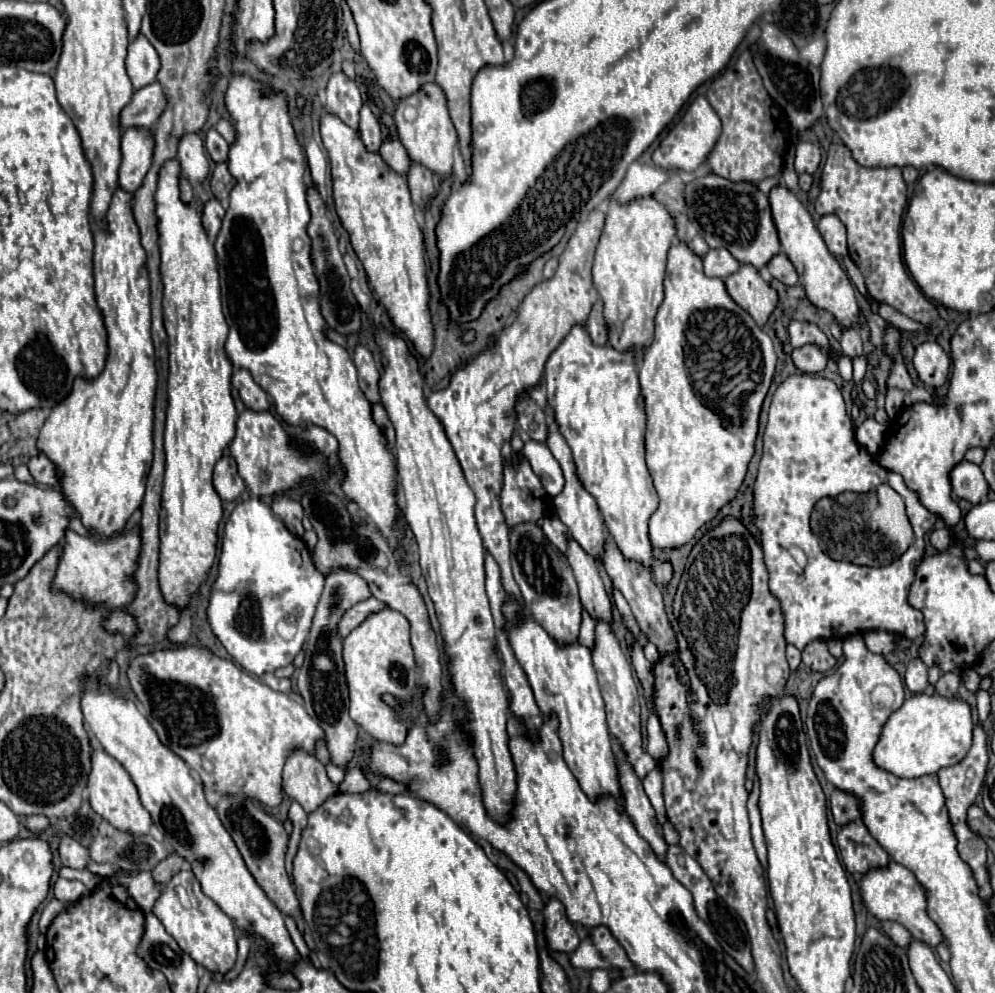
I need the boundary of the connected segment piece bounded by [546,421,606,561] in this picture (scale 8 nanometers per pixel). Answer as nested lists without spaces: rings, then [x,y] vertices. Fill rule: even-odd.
[[[554,421],[550,423],[550,437],[546,441],[548,449],[552,451],[554,459],[562,465],[562,471],[564,471],[564,477],[566,477],[566,485],[564,485],[564,491],[554,497],[554,511],[556,511],[556,517],[570,529],[570,535],[572,539],[596,561],[602,561],[602,555],[604,555],[604,543],[606,543],[606,533],[604,533],[604,521],[602,521],[602,515],[598,513],[598,505],[594,501],[594,497],[590,497],[590,493],[586,493],[586,489],[582,489],[582,483],[578,481],[576,473],[574,473],[574,461],[570,461],[570,447],[566,445],[566,441],[562,441],[562,435],[558,433],[558,425],[554,425]]]

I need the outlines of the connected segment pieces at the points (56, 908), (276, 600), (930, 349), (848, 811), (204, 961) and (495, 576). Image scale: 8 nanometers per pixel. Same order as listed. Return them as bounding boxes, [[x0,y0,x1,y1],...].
[[40,899,70,933],[208,499,324,677],[914,341,950,389],[830,791,860,825],[152,871,238,973],[486,553,506,629]]

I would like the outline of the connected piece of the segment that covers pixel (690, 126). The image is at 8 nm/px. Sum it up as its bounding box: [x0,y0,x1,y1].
[652,95,722,173]

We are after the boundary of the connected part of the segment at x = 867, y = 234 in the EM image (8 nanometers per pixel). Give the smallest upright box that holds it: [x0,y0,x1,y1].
[816,143,938,323]

